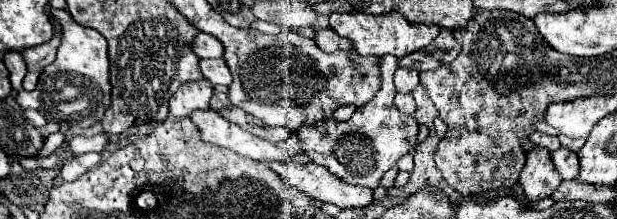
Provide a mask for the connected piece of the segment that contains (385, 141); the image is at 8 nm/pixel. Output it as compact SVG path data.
M395 56L381 58L381 72L383 72L381 92L377 92L377 96L369 104L357 108L347 122L337 122L335 118L329 118L297 130L301 148L311 158L311 162L325 166L329 172L341 176L341 180L349 184L367 186L375 190L383 174L389 168L393 168L401 156L413 152L417 144L417 122L413 116L399 112L393 104L393 98L397 94L393 74L397 66L399 60Z

